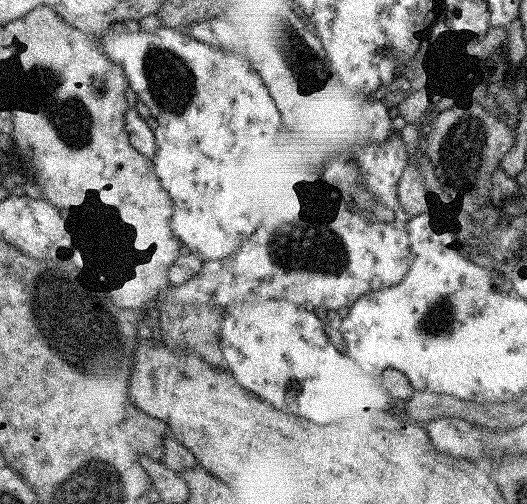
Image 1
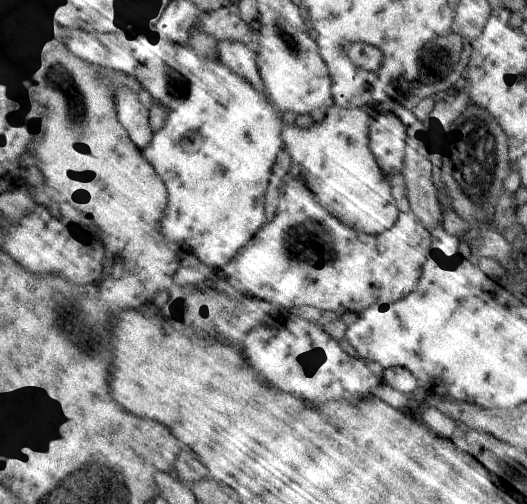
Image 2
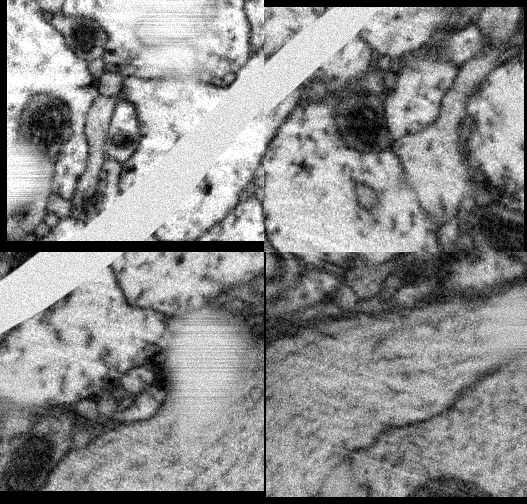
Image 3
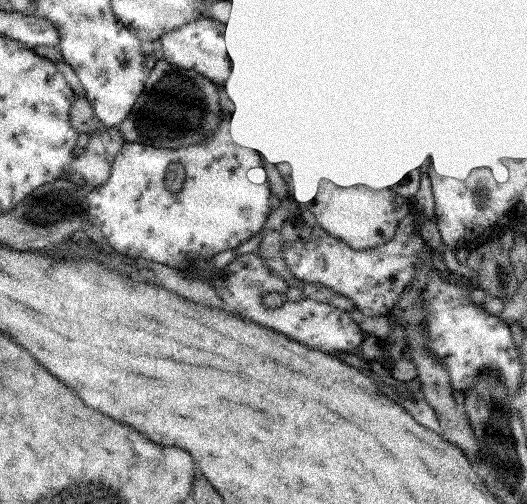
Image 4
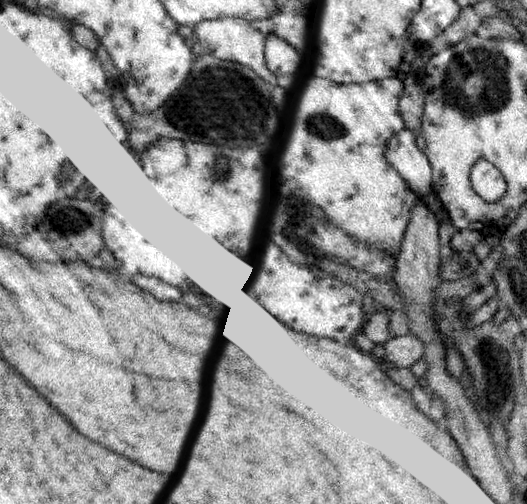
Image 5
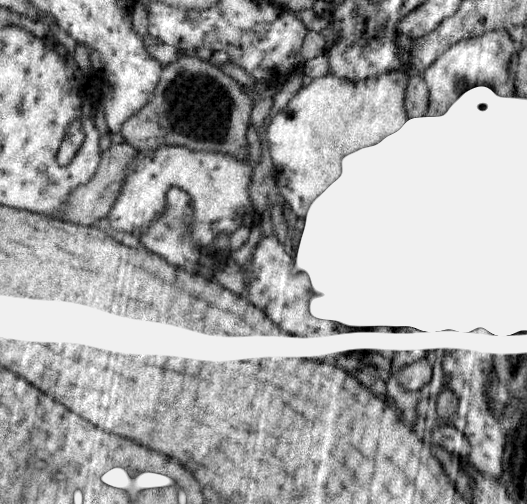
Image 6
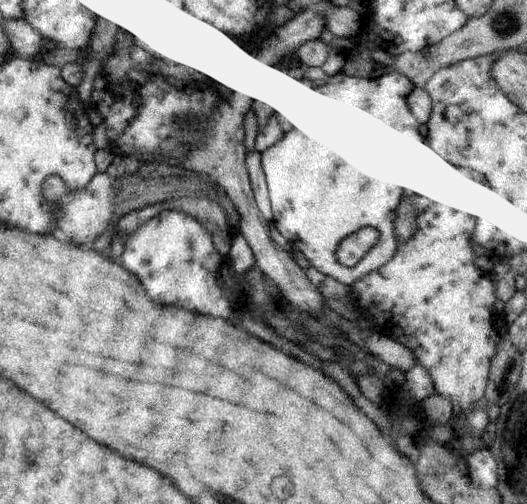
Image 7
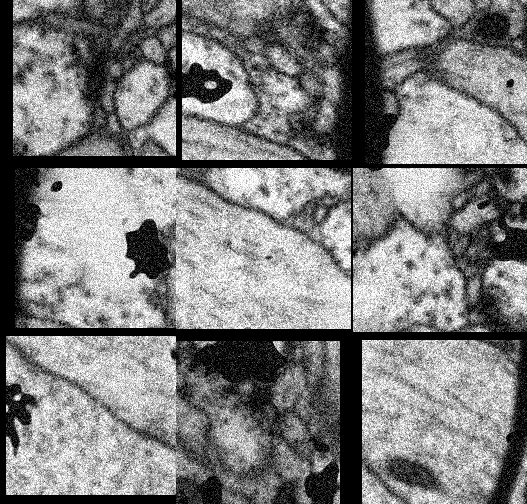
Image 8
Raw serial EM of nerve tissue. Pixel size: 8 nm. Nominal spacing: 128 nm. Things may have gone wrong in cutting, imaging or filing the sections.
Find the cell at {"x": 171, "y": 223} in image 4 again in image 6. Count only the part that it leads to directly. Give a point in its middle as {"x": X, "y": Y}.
{"x": 218, "y": 184}

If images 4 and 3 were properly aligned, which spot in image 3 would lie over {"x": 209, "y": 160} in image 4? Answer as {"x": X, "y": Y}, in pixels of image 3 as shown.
{"x": 319, "y": 173}

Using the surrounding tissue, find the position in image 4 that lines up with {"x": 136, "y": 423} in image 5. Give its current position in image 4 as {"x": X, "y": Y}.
{"x": 135, "y": 395}

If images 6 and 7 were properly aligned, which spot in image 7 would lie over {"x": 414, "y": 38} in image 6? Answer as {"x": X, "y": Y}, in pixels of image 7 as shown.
{"x": 419, "y": 53}

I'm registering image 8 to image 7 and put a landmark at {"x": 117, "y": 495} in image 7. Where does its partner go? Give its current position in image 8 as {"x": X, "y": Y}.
{"x": 143, "y": 467}

